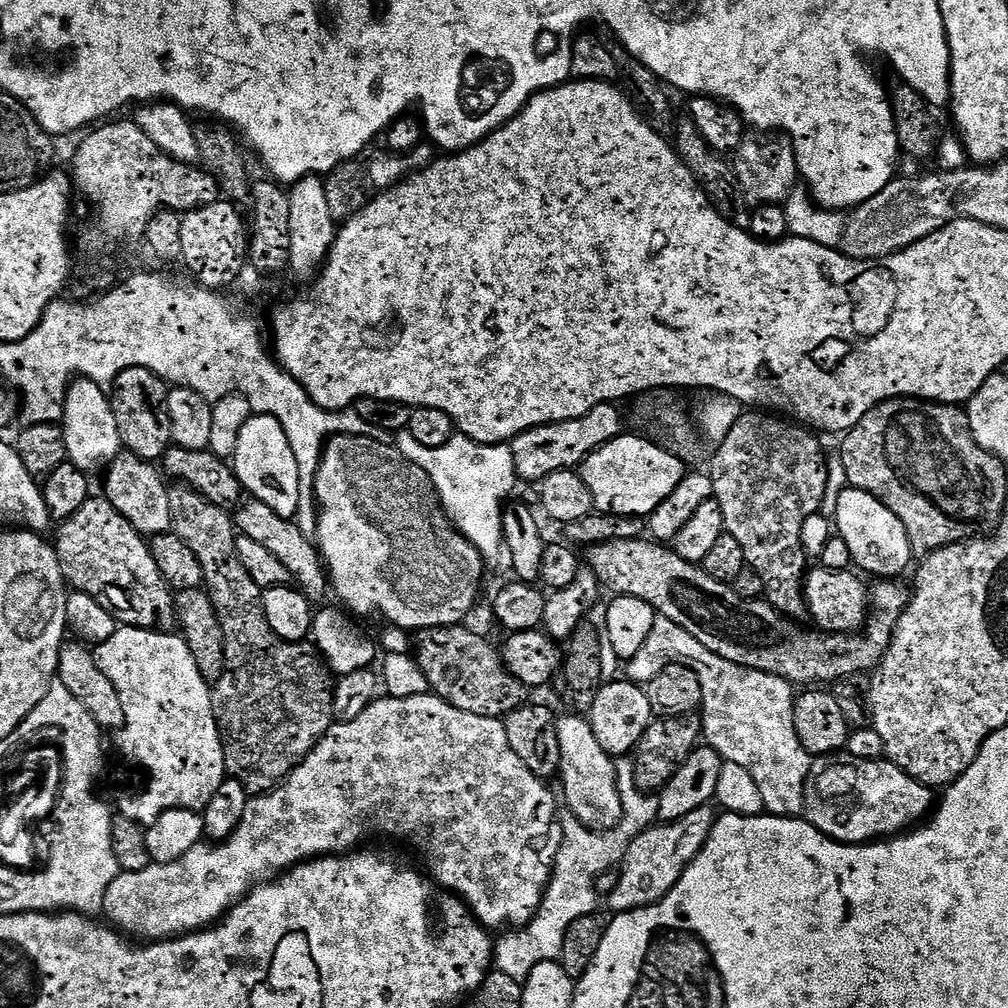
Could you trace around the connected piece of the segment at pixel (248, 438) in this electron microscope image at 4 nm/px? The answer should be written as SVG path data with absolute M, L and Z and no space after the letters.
M253 414L245 423L238 440L234 467L236 477L249 497L270 506L270 510L282 514L282 518L296 518L300 512L300 465L291 449L291 442L287 440L284 427L273 416Z

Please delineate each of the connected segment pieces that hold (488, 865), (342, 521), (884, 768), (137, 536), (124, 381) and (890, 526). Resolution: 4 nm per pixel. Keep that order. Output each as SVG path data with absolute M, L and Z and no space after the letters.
M435 694L412 697L389 695L385 699L375 699L368 709L362 711L362 714L352 721L333 723L331 730L322 737L316 749L288 775L288 779L280 787L257 795L251 801L243 824L227 840L198 843L176 861L165 864L148 862L145 868L140 868L137 872L121 871L108 887L106 912L112 915L111 923L125 933L137 932L138 935L145 936L143 939L148 942L187 936L190 932L198 932L215 925L217 921L227 916L253 888L271 881L281 870L291 870L297 864L321 856L347 853L363 845L360 843L363 842L364 836L393 836L396 840L409 840L420 851L421 858L428 863L427 871L433 877L439 872L446 872L447 868L452 868L456 876L472 876L472 872L476 872L476 876L480 876L480 872L484 872L484 876L501 874L516 876L516 872L524 876L524 872L533 872L541 868L542 861L536 857L536 848L538 852L545 838L553 835L552 823L555 825L558 820L556 796L544 785L547 783L541 777L535 776L526 766L526 762L522 762L522 758L518 758L514 746L510 746L510 738L504 729L503 719L482 714L466 714L466 710L458 710L458 706L446 702L441 696Z
M335 435L327 441L323 451L323 460L319 466L319 472L314 477L316 492L320 498L324 510L320 516L320 548L326 559L326 568L330 573L334 592L340 595L339 603L349 613L357 617L368 616L375 608L381 608L392 615L392 620L400 628L416 628L424 630L429 626L447 626L463 621L463 616L476 604L480 596L480 583L484 580L484 564L486 557L479 548L462 535L459 528L452 523L439 495L436 493L434 482L426 470L422 470L420 464L416 464L410 458L406 458L400 452L395 443L387 444L384 440L375 440L375 435Z
M848 755L813 759L806 816L815 831L825 832L829 840L844 846L864 846L907 833L933 811L933 789L929 785L906 774L887 758L867 760L864 756Z
M89 498L85 504L77 510L72 516L69 516L63 521L64 533L60 536L60 544L58 543L58 551L60 553L60 563L64 565L64 574L68 577L68 583L73 589L79 590L81 593L88 593L92 596L99 597L116 614L119 619L119 623L124 626L131 626L134 628L151 628L172 630L177 627L178 624L178 600L174 595L174 589L171 584L168 583L168 579L162 574L162 570L158 566L158 562L154 558L149 541L140 533L136 527L129 520L120 513L120 511L111 504L106 498Z
M134 368L126 369L124 373L117 377L114 389L116 389L116 396L114 392L111 402L116 421L118 422L121 445L129 453L141 456L144 460L159 461L173 443L172 422L168 413L169 385L158 374L151 372L149 368Z
M851 486L845 489L836 500L835 531L849 546L855 567L865 568L876 576L900 576L908 567L911 569L914 553L902 521L874 494Z

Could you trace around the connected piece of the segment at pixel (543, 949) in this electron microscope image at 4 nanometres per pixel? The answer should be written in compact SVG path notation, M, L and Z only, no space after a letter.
M630 785L623 797L623 804L626 811L623 830L604 830L599 832L594 828L587 828L581 820L573 814L566 814L561 817L560 827L564 830L564 838L561 837L558 854L572 868L560 871L549 881L541 907L537 913L523 927L525 928L516 938L509 942L504 938L498 940L493 951L493 963L495 969L521 982L528 980L531 974L542 962L560 960L563 957L565 948L565 936L570 926L581 916L590 914L599 909L598 894L596 892L596 877L612 869L619 867L626 857L632 833L640 833L653 825L660 815L659 797L653 793L644 793L637 785Z

